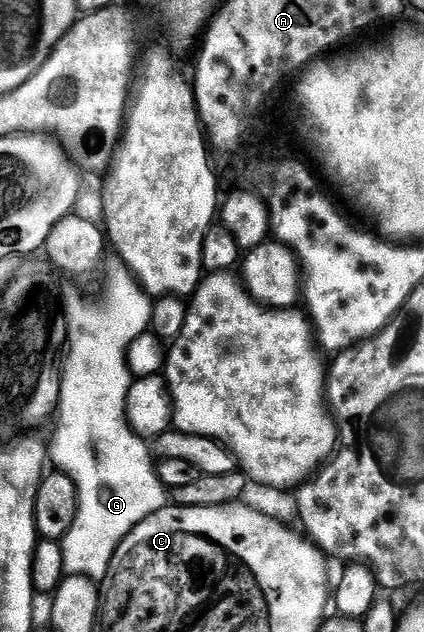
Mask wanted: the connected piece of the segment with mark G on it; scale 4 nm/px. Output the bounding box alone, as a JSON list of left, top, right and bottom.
[51,270,167,581]

